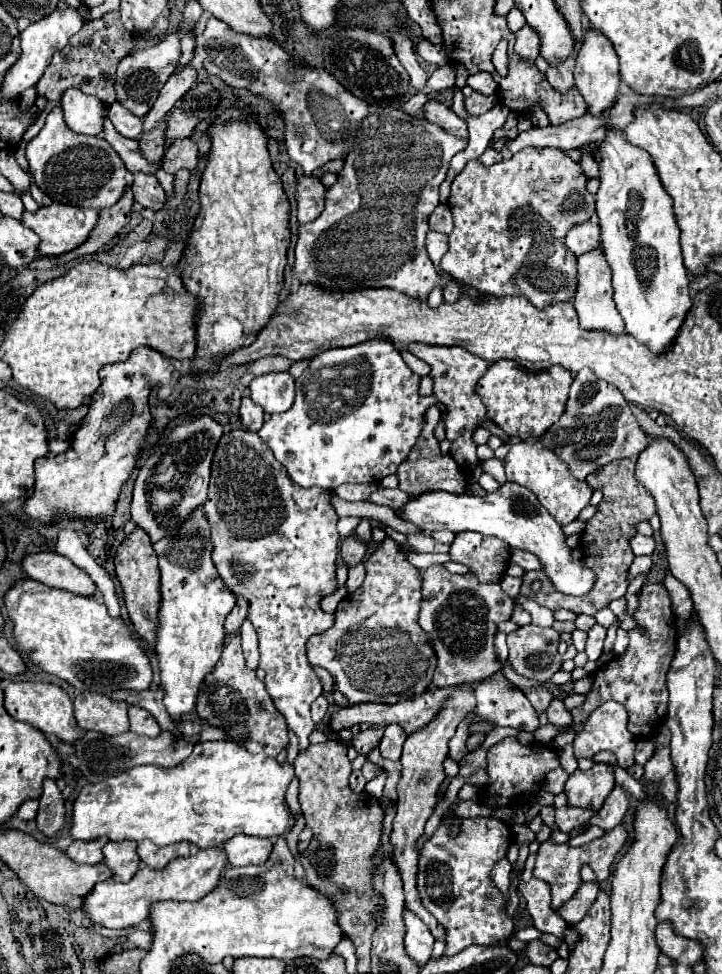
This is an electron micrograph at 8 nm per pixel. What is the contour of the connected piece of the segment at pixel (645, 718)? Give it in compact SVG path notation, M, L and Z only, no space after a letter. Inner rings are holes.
M661 582L643 584L639 594L639 606L633 614L637 626L633 630L627 630L629 646L623 654L617 654L611 658L603 668L597 668L593 674L593 686L585 694L585 702L571 710L573 722L571 726L553 726L545 724L535 730L535 742L549 744L559 732L573 730L577 724L581 724L587 714L591 714L597 706L601 706L607 700L615 700L625 706L629 714L629 732L639 738L647 740L653 738L659 726L665 720L667 714L667 686L665 686L665 674L669 670L669 662L675 652L675 638L677 638L677 626L675 626L675 614L671 610L671 600Z

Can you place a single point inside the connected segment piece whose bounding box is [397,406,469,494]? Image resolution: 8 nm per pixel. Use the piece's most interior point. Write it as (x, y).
(427, 468)

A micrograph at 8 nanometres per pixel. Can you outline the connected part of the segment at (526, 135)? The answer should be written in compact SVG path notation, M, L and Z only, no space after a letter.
M585 114L559 126L549 124L545 128L531 128L519 132L517 138L507 138L505 148L511 150L511 154L517 154L527 146L573 150L583 144L601 142L603 138L605 138L605 130L601 118L593 118L591 114Z

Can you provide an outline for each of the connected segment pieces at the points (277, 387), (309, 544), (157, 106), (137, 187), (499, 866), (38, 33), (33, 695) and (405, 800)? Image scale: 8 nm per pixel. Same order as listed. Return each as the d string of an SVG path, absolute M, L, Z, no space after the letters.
M265 374L255 376L249 384L251 400L267 414L279 414L293 406L295 400L295 380L291 374Z
M231 430L221 436L217 444L213 466L211 466L211 482L209 494L203 504L203 510L209 518L211 538L213 538L213 564L219 570L225 586L243 596L251 606L251 624L259 636L259 668L267 672L265 688L273 698L277 710L285 716L289 730L293 730L299 738L299 752L307 750L309 734L315 724L309 716L309 706L323 692L319 678L315 676L307 656L305 642L325 632L333 626L335 616L325 614L319 608L319 602L325 594L335 592L335 560L339 552L337 534L337 514L329 504L329 490L321 488L301 488L297 486L285 472L285 468L273 458L269 446L249 430Z
M187 66L177 78L169 78L167 84L163 86L163 90L157 96L157 102L153 104L153 108L149 110L149 114L145 114L143 118L143 132L149 132L157 126L157 122L161 122L165 118L165 114L173 108L173 104L197 82L197 72Z
M133 174L131 190L135 194L135 202L139 202L143 208L161 210L165 206L165 190L153 174Z
M507 858L499 860L491 870L491 878L495 886L505 894L505 898L507 898L507 888L509 888L509 874L511 874L511 862Z
M69 8L65 12L53 12L45 18L41 18L39 22L29 24L23 32L21 32L21 54L17 58L17 62L5 72L3 84L1 84L1 96L5 100L15 100L21 96L21 92L25 92L27 88L35 86L41 78L41 74L45 72L45 66L49 66L49 58L53 58L53 54L57 50L63 50L65 44L69 42L69 38L73 34L77 34L83 26L83 20L79 16L79 12L75 8Z
M15 680L9 682L5 688L5 710L15 718L29 722L31 726L43 730L45 734L53 734L63 742L73 744L77 738L83 736L83 730L77 726L77 720L73 716L73 704L63 688L47 682L33 682L33 680Z
M455 686L453 694L445 700L441 714L437 714L437 718L433 718L433 722L429 722L429 726L425 726L425 730L417 730L413 734L407 736L405 744L403 744L403 754L401 754L401 764L403 764L403 772L401 772L401 780L397 784L397 816L393 820L393 834L391 834L391 844L395 848L393 852L393 860L399 866L401 872L401 880L403 880L403 890L405 890L405 902L407 908L411 912L415 912L431 930L435 940L445 940L445 928L423 908L421 898L417 894L415 888L415 874L417 874L417 850L415 850L415 842L417 838L423 834L425 822L429 820L429 816L433 814L433 808L437 804L437 790L441 786L441 782L447 778L443 772L443 760L447 756L447 742L455 736L457 724L475 710L475 698L473 698L473 690L469 686Z

